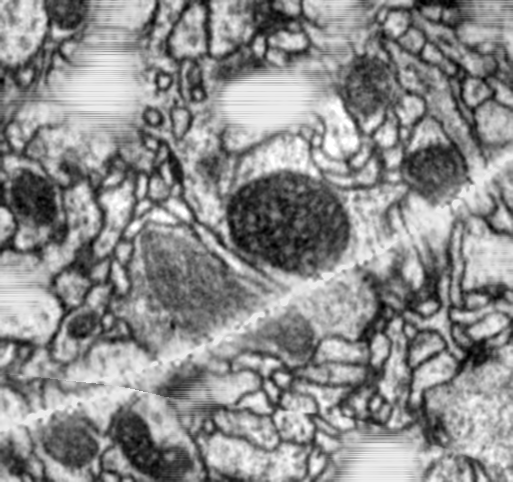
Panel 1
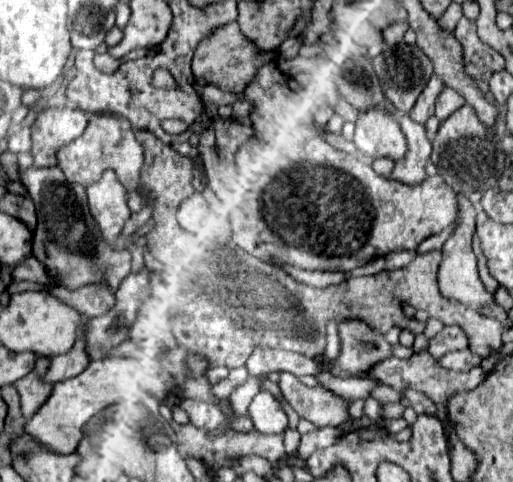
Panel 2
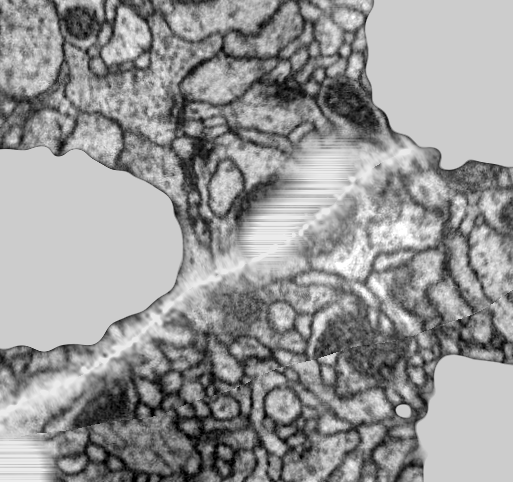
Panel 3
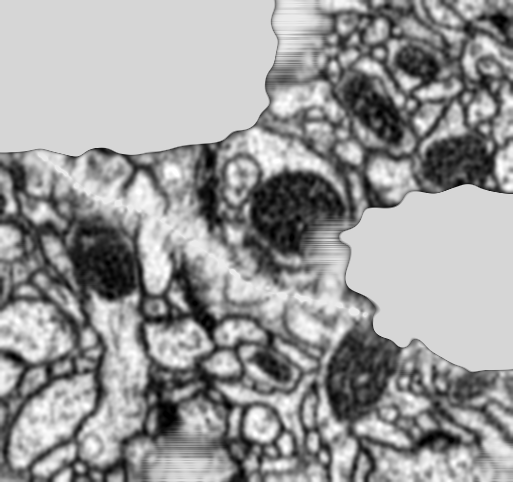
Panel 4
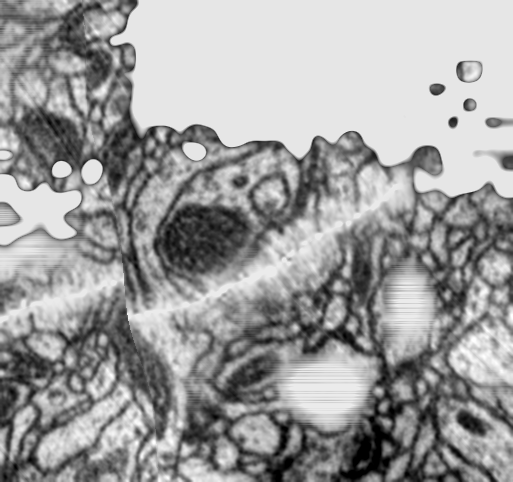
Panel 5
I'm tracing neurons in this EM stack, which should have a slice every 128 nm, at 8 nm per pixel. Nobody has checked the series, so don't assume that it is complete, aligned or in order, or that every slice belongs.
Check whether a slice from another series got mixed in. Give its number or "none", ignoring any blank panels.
none

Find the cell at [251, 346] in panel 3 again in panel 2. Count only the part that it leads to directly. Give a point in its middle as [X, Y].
[262, 360]

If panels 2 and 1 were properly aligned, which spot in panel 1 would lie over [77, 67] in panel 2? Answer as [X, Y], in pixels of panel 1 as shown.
[54, 58]

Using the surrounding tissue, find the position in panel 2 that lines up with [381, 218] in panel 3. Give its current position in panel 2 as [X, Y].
[394, 217]

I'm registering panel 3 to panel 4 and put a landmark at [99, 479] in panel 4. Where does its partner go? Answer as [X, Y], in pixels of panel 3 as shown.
[111, 459]

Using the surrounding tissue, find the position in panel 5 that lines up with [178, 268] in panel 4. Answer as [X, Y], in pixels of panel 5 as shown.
[342, 287]

